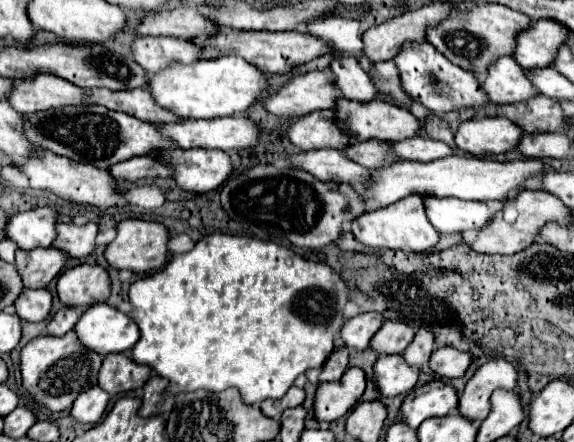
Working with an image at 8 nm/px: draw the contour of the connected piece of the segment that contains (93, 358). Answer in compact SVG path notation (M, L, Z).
M74 330L64 336L38 336L22 348L22 386L48 410L62 412L72 406L76 396L98 384L102 356L86 348Z

